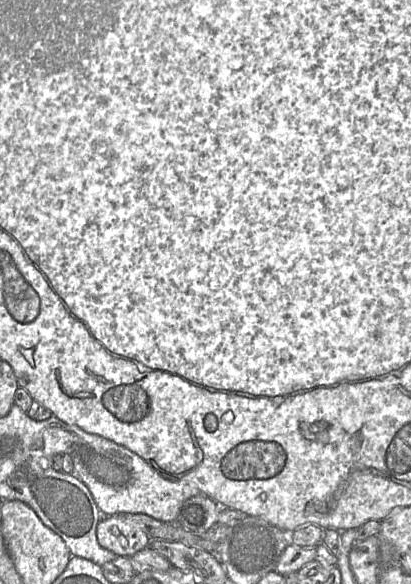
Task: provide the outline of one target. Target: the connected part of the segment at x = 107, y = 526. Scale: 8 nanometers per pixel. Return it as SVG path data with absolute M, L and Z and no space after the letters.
M123 514L104 517L97 526L99 545L117 556L131 557L149 547L149 534Z

